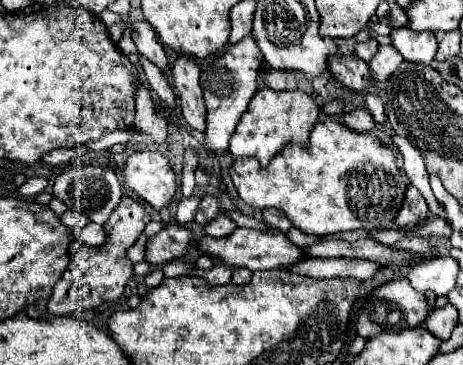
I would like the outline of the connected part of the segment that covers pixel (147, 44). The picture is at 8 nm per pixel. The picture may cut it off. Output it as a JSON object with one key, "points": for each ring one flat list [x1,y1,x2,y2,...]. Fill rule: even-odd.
{"points":[[142,20,142,22,128,22,130,30,132,30,132,42,136,44,138,52,142,56,146,56,150,62,154,62,164,74,168,72,168,58,166,58,166,50,160,44,154,28]]}

